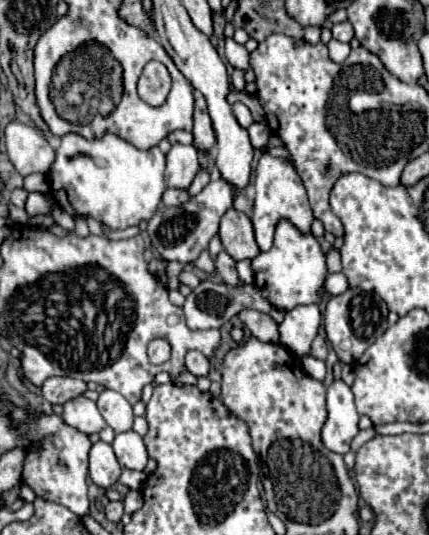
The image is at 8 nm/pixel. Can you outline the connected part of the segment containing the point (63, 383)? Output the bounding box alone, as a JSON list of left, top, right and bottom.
[41,378,87,404]

